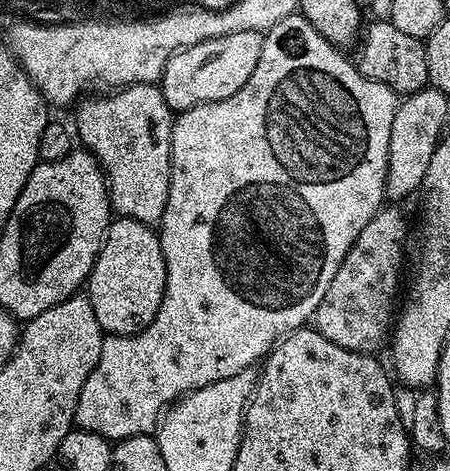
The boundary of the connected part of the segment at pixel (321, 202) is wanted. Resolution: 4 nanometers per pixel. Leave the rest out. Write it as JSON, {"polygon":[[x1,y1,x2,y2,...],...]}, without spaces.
{"polygon":[[285,17,266,30,262,38,260,63,256,63,256,71,252,71,248,83,244,83,236,95,181,110,174,117,170,140,168,203,164,207,158,233,166,264,164,299,156,319,147,329,132,333,129,337,103,336,100,363,92,367,92,375,88,375,88,379,84,379,84,387,80,387,80,399,74,412,74,424,79,430,94,432,110,443,141,433,153,434,164,410,178,398,214,381,247,372,250,364,253,361,261,362,279,339,293,330,303,328,313,318,320,307,320,299,324,299,324,291,328,291,328,283,332,283,332,275,336,275,344,255,348,255,352,243,356,243,356,235,360,235,360,231,364,231,378,210,383,208,388,171,388,135,392,135,392,119,396,119,400,100,399,94,393,93,384,83,365,77,357,64,342,53,345,52,339,46,328,43,328,39,324,39,324,35,320,35,320,31,316,31,306,17]]}

